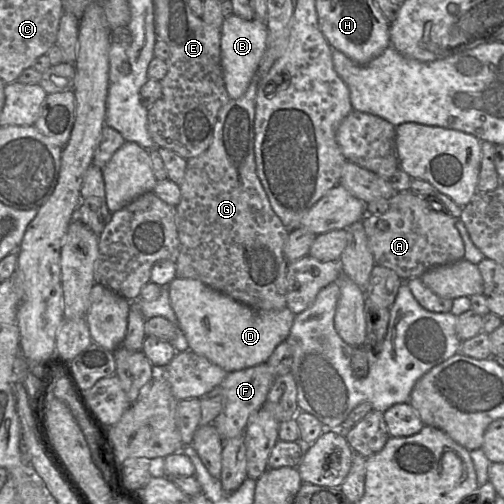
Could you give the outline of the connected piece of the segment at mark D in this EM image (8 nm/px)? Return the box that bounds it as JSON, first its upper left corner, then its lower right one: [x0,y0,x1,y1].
[166,278,295,373]

